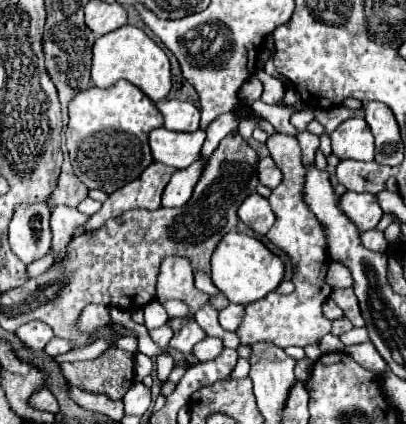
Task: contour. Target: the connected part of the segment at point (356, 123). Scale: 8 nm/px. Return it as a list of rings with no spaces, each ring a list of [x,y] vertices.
[[[350,118],[342,122],[332,134],[332,154],[340,160],[374,160],[374,136],[364,118]]]

